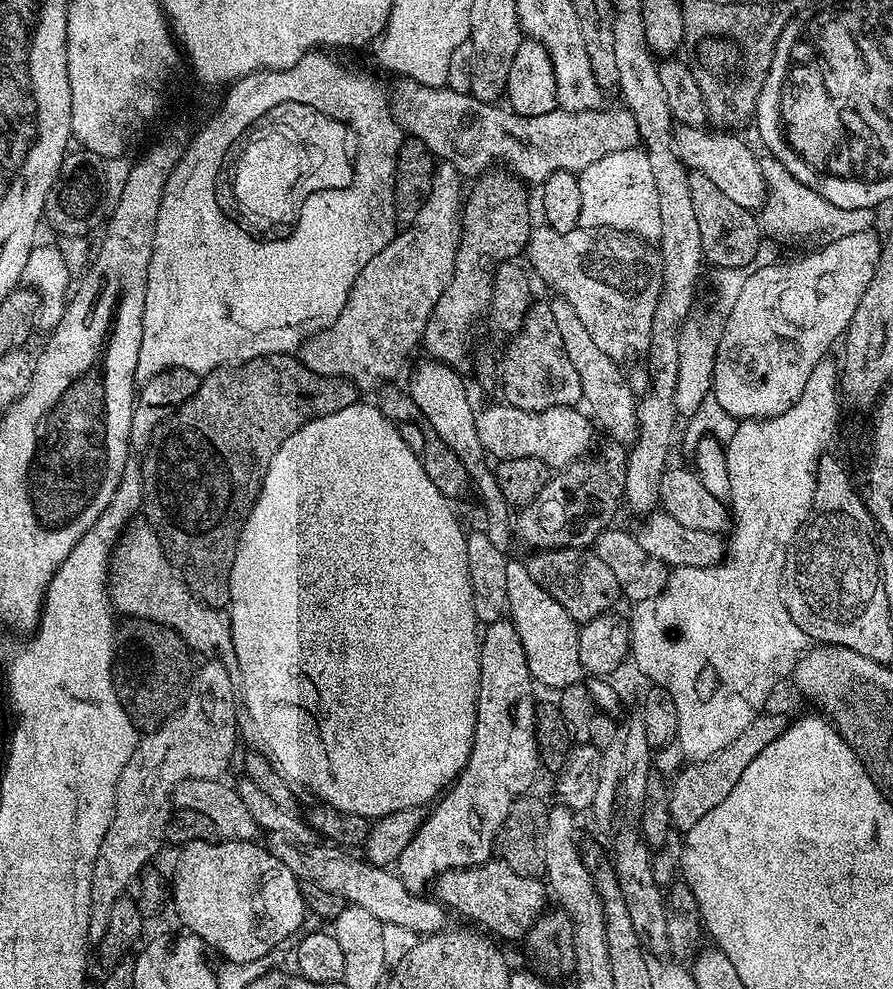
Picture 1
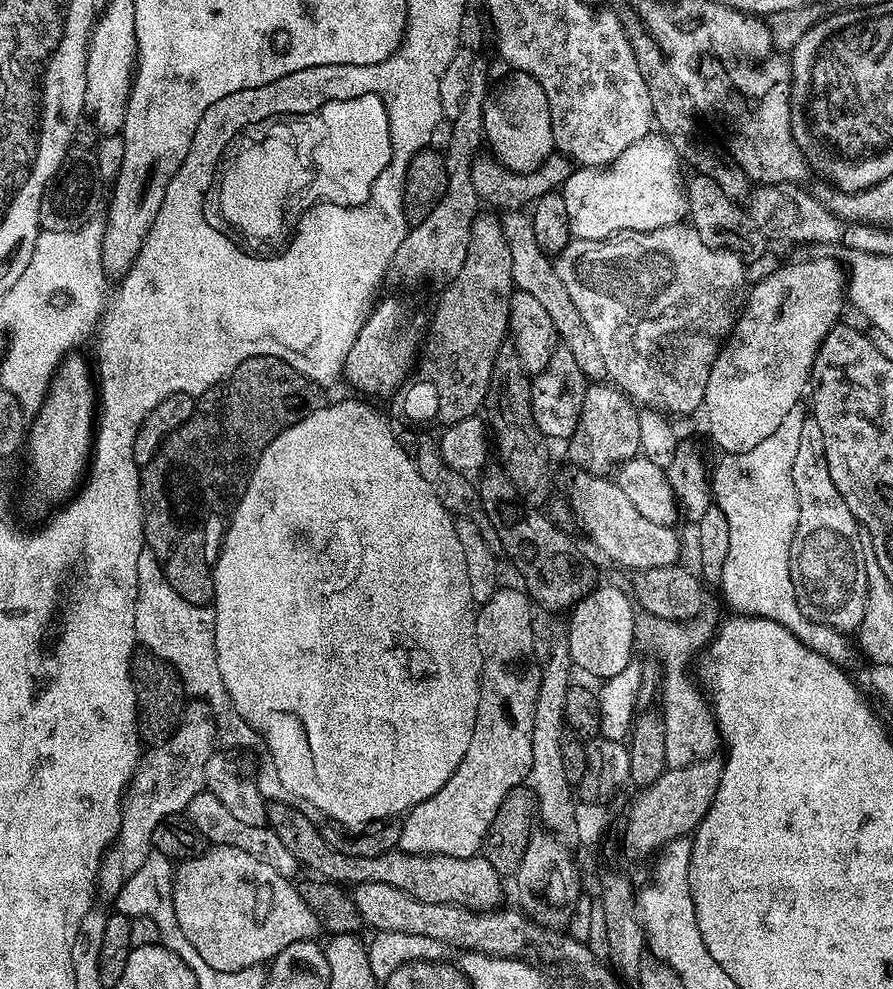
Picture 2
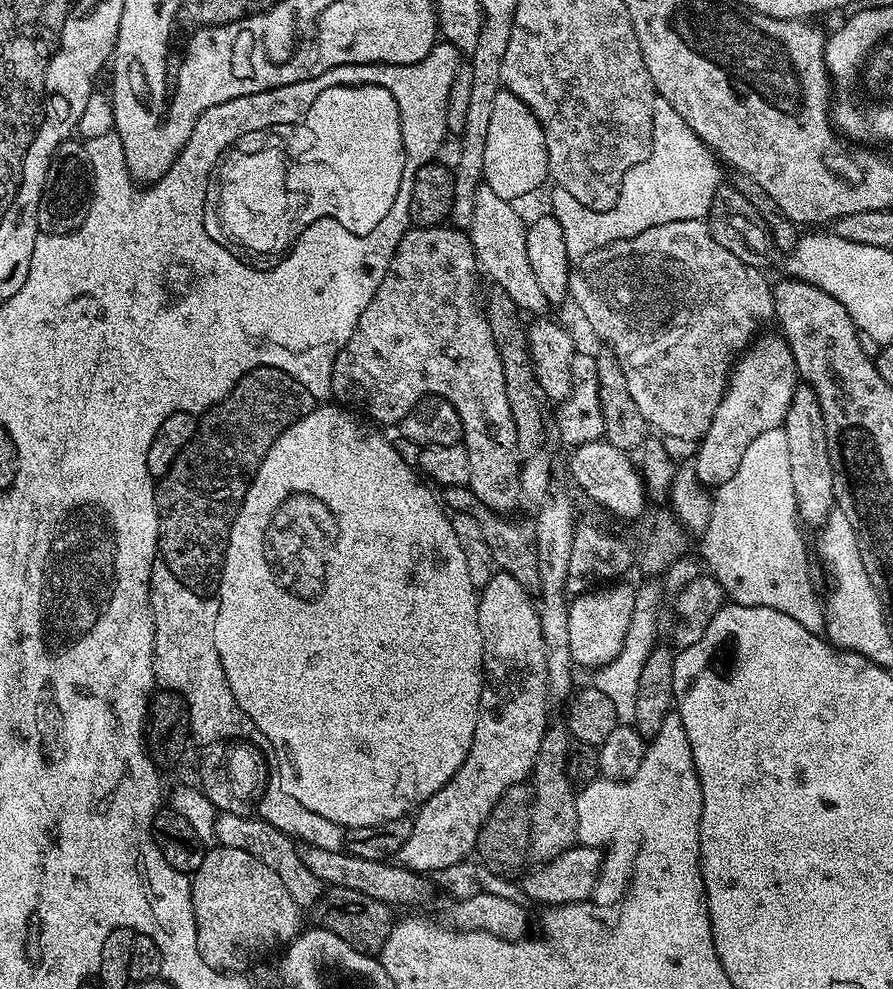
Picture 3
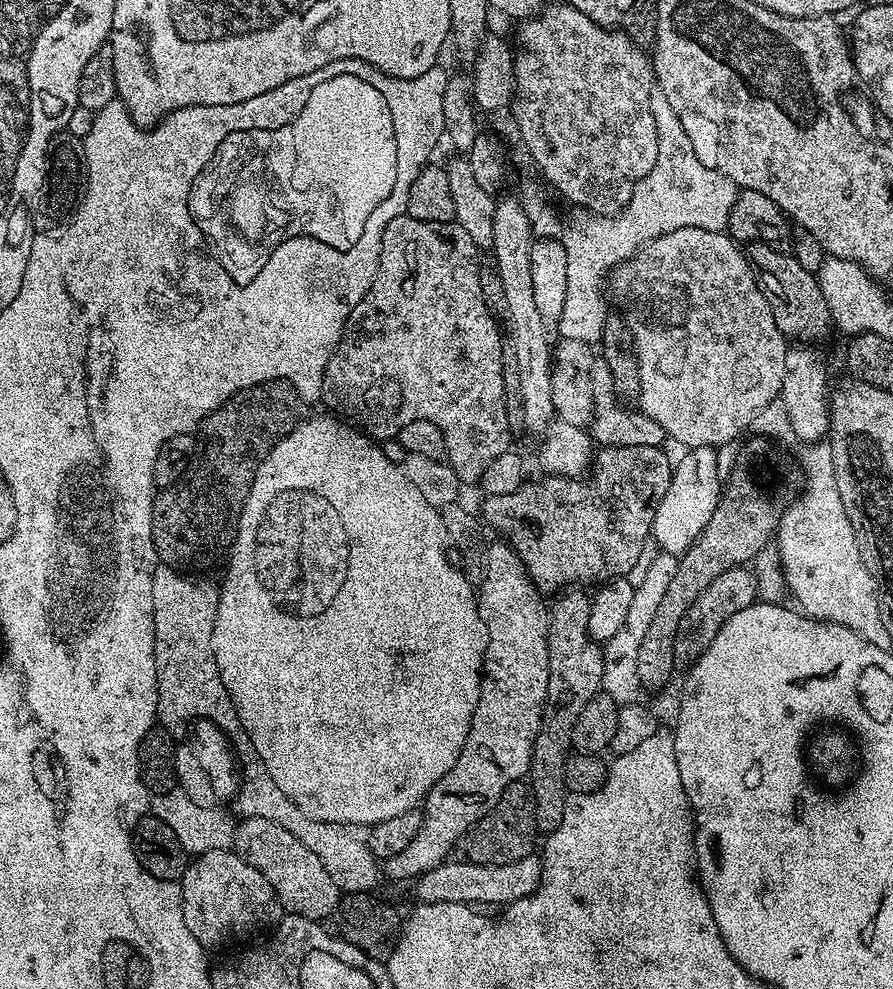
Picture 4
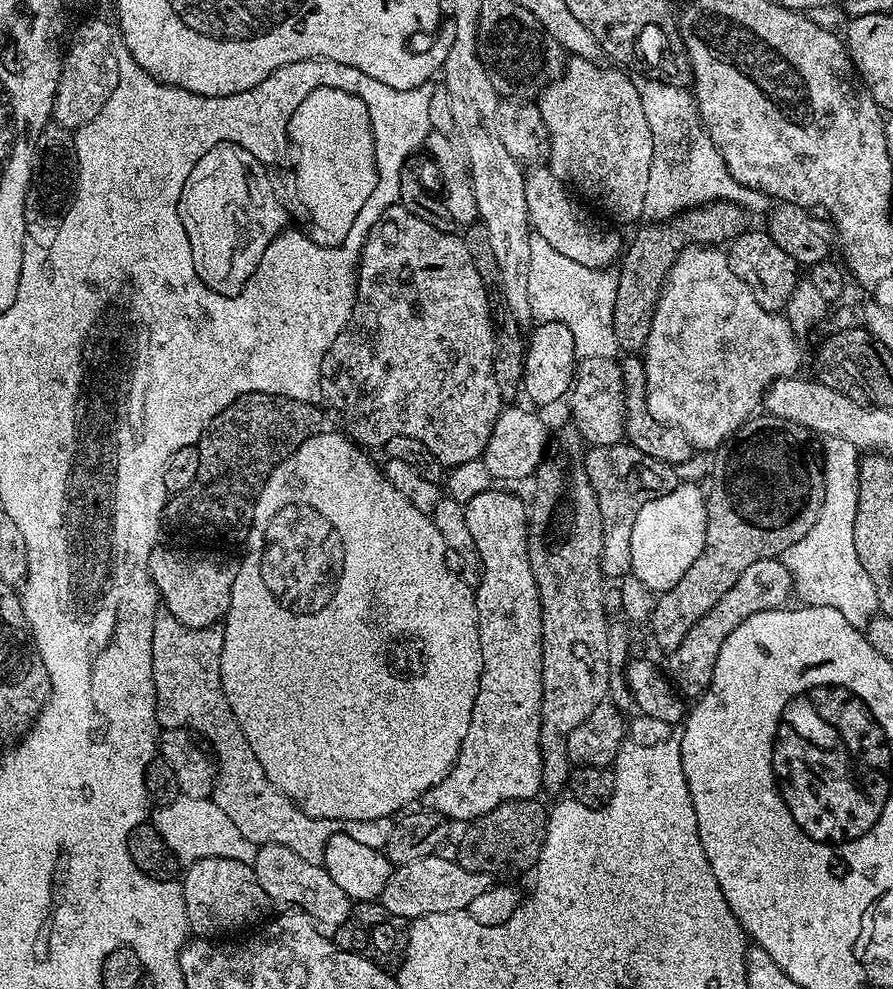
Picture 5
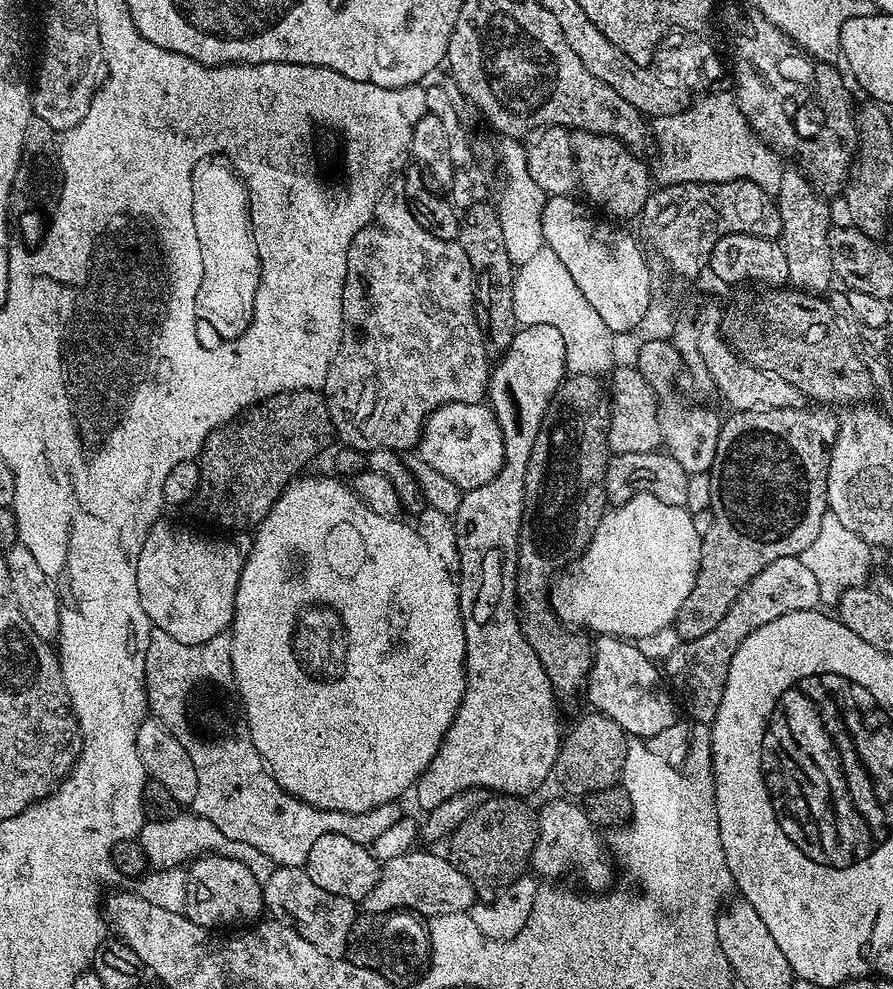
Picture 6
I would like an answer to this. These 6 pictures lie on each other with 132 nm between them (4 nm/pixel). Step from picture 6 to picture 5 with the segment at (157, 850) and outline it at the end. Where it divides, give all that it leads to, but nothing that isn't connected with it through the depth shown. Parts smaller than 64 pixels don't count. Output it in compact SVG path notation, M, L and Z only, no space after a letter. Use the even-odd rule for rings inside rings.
M180 795L174 802L157 807L150 820L161 834L163 841L166 842L168 849L181 863L189 864L204 857L234 858L235 861L243 864L255 863L258 846L250 842L248 838L242 837L238 826L229 818L227 809L221 803L218 805L214 801L215 799L212 798L198 799Z

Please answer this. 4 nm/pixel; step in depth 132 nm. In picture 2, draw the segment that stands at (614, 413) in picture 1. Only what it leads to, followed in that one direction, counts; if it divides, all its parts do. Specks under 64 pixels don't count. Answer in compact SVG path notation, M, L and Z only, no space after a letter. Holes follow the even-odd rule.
M508 210L503 213L500 225L510 248L513 285L519 291L530 294L545 308L546 314L550 314L550 322L557 337L562 341L563 347L568 348L570 354L574 354L574 362L578 362L578 370L582 370L584 377L592 382L603 381L606 376L606 362L602 362L602 354L598 351L594 334L590 334L582 314L578 314L578 306L574 306L566 286L562 286L562 278L558 278L556 265L550 259L549 253L543 252L538 246L538 238L534 238L531 215L524 210Z

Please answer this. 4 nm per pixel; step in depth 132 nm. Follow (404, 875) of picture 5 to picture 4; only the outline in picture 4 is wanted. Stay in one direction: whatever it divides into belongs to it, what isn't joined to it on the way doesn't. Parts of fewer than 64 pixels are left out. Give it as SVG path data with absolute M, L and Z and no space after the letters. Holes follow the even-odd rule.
M536 854L520 858L517 862L506 863L503 866L486 866L469 860L461 861L444 861L434 870L426 871L417 877L414 884L418 896L416 898L421 903L427 904L434 904L438 901L469 906L490 904L504 908L511 906L515 901L529 897L543 883L543 859Z

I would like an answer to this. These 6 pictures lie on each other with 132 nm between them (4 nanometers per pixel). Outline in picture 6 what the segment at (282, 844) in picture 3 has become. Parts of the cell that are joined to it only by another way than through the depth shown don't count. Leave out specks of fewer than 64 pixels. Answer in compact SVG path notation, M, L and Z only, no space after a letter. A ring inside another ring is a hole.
M277 866L262 887L265 909L273 917L283 918L291 924L302 938L306 938L306 942L314 946L314 950L322 950L322 954L330 958L341 958L349 951L352 924L358 915L357 905L350 898L322 890L322 886L311 880L308 872L294 866Z

